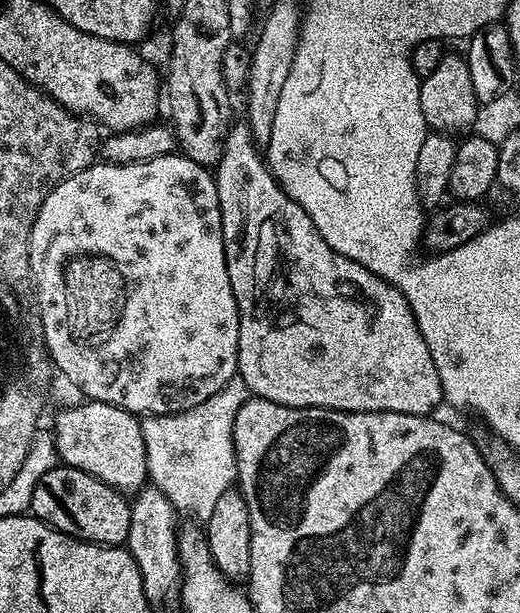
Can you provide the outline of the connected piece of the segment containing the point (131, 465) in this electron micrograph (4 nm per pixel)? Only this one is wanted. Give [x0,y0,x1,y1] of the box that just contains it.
[53,400,148,492]

